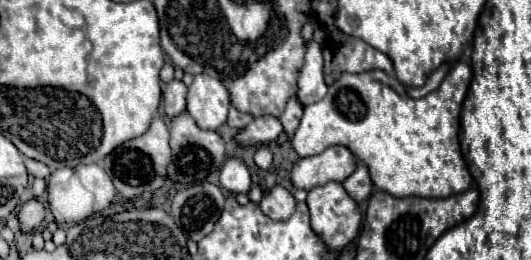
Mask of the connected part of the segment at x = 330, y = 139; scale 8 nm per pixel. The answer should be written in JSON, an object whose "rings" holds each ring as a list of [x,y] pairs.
{"rings":[[[457,63],[447,73],[437,91],[431,91],[421,99],[413,99],[405,93],[405,87],[395,77],[387,77],[380,70],[365,71],[361,75],[343,73],[341,79],[329,85],[327,95],[319,103],[305,107],[301,123],[291,139],[293,149],[301,157],[309,157],[309,155],[319,155],[331,145],[343,145],[359,161],[367,165],[373,185],[393,197],[405,197],[405,195],[449,197],[467,191],[473,183],[473,177],[461,155],[459,130],[461,105],[469,89],[469,83],[471,83],[471,67],[467,63]]]}

